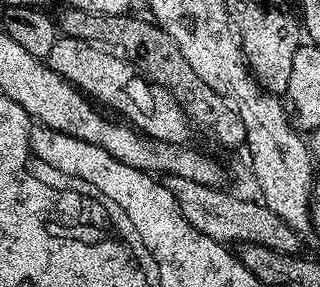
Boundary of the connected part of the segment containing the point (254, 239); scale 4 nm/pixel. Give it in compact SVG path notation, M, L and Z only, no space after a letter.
M176 175L166 176L165 185L169 189L169 193L173 193L173 197L177 201L181 213L189 221L189 225L193 225L193 229L197 229L197 233L201 233L213 241L224 245L256 243L265 245L274 251L280 251L285 255L294 255L300 250L301 236L292 227L285 225L285 221L281 221L281 217L277 217L277 213L264 207L262 202L250 203L249 200L242 199L239 195L230 195L229 192L223 191L224 189L219 187L201 185L197 181L189 181L185 177Z

